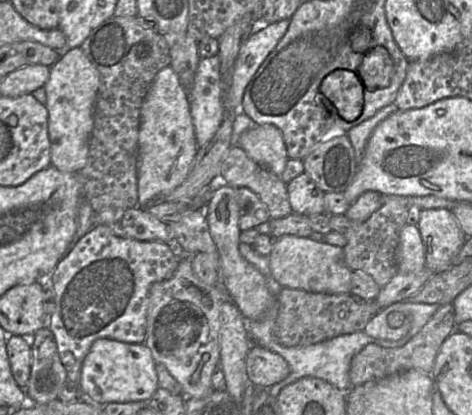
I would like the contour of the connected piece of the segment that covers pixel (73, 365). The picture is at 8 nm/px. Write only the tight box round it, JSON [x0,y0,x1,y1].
[47,224,179,387]

